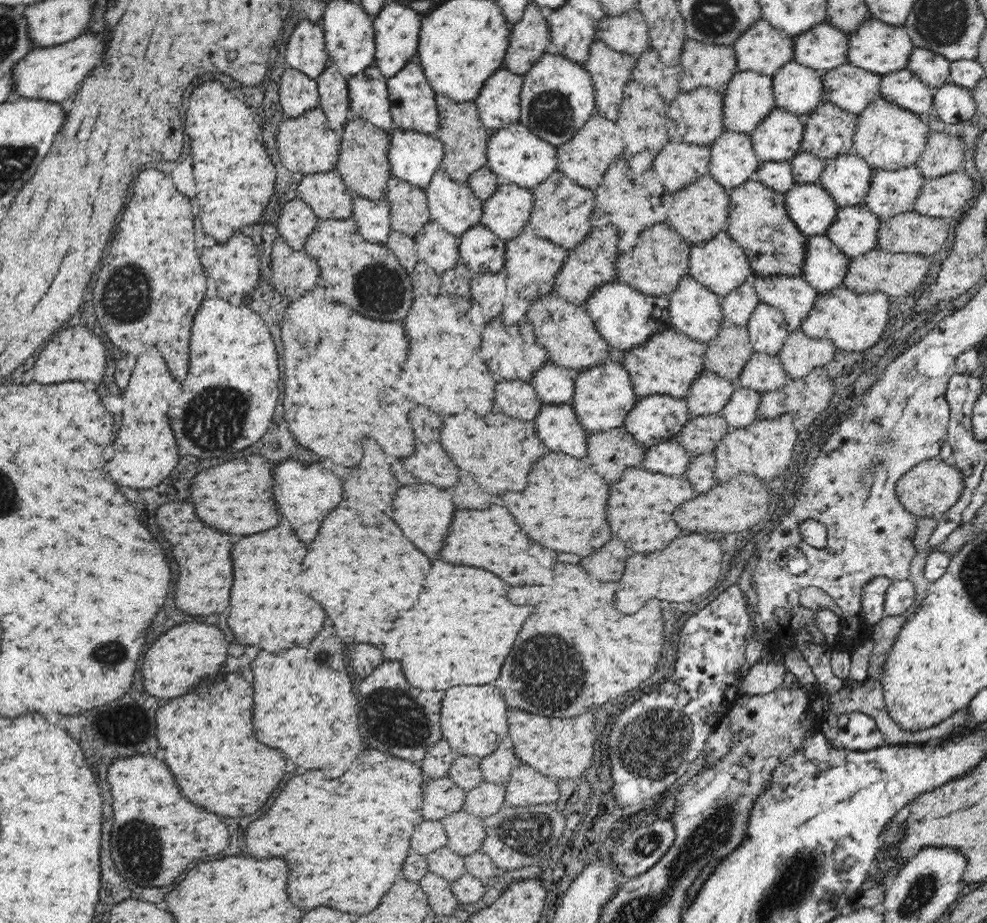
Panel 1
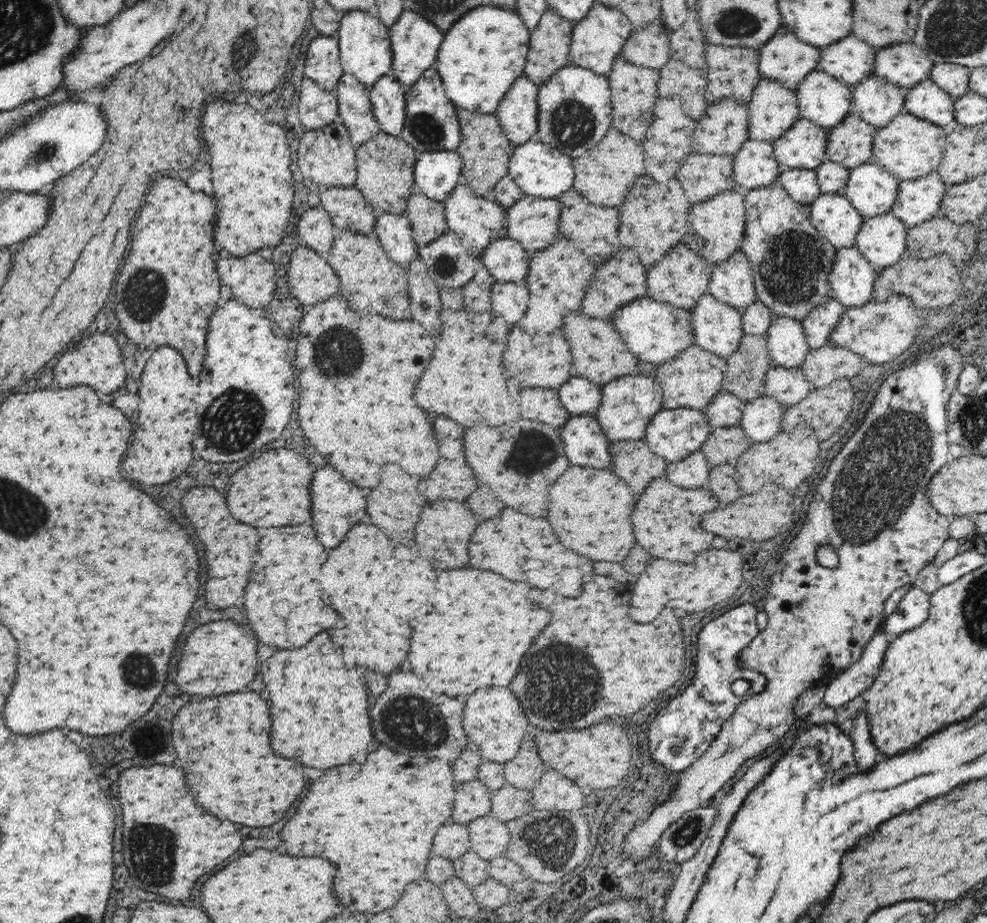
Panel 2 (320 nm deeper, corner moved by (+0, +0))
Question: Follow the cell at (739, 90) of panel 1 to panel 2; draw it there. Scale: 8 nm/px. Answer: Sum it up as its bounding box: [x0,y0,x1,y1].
[746,78,800,144]

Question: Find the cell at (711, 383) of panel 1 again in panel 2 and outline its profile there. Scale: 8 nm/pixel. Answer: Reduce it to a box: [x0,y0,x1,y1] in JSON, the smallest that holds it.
[707,393,745,430]

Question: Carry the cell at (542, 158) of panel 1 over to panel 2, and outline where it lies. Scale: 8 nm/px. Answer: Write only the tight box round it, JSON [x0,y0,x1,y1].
[508,139,574,199]

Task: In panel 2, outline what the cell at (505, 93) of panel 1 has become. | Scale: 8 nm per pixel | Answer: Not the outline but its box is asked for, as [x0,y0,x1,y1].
[496,77,539,146]

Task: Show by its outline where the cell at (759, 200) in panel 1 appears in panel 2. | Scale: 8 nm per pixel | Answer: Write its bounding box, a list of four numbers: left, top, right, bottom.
[740,183,837,323]

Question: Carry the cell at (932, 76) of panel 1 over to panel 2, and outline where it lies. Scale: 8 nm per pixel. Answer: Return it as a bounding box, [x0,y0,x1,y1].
[931,63,971,100]

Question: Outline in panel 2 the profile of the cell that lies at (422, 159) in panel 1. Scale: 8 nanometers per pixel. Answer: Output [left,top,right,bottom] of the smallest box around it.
[414,152,462,203]

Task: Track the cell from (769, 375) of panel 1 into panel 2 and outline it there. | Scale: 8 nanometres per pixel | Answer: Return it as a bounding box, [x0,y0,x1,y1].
[765,366,812,407]

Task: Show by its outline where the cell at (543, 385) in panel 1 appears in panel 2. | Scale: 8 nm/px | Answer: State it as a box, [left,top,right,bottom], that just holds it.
[558,376,601,417]

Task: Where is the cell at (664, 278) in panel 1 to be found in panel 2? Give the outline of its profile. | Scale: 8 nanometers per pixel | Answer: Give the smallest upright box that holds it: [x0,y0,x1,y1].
[647,246,714,310]

